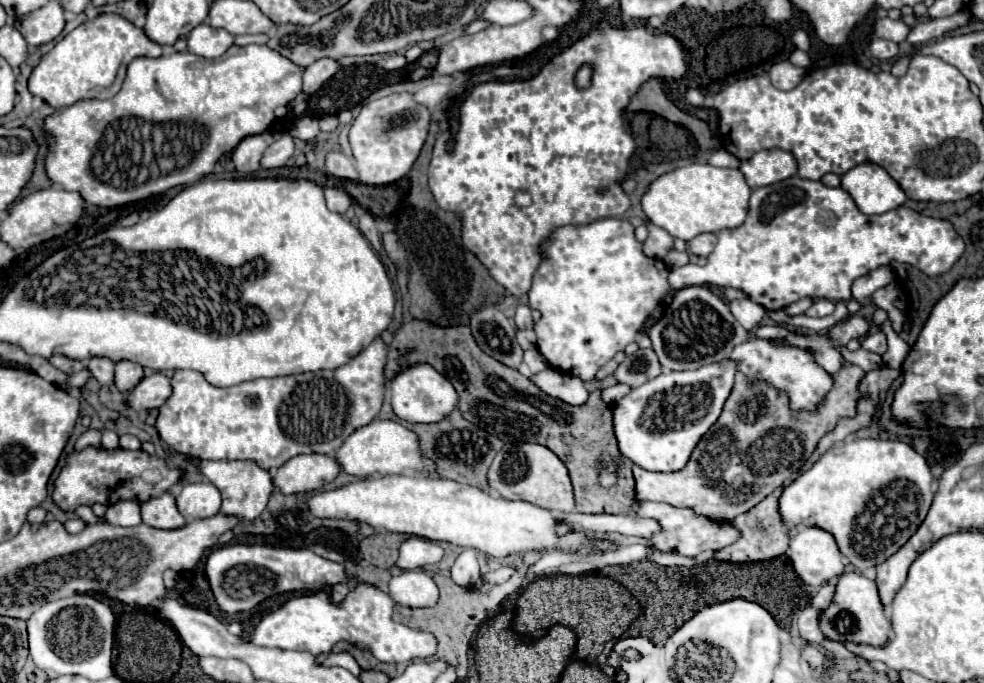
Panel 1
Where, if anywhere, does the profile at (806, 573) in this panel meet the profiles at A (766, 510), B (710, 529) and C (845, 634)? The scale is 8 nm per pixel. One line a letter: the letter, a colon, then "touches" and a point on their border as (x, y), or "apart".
A: touches (788, 544)
B: apart
C: touches (840, 574)

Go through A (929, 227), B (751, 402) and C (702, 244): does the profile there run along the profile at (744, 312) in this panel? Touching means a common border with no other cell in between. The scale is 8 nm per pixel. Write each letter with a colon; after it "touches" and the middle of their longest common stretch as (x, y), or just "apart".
A: touches (756, 302)
B: apart
C: apart

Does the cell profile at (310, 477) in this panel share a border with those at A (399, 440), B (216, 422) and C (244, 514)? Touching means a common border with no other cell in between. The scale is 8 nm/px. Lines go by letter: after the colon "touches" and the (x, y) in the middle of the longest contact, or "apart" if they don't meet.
A: touches (337, 463)
B: touches (300, 454)
C: touches (271, 481)

